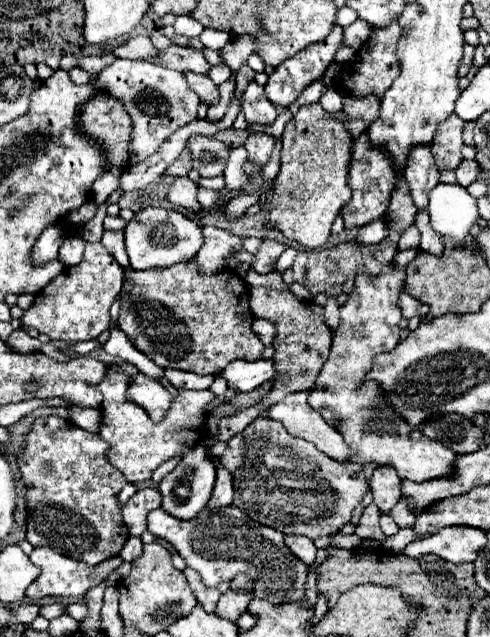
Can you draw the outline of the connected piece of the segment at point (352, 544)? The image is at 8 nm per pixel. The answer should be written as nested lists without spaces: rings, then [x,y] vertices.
[[[350,534],[350,536],[334,536],[334,540],[332,540],[332,546],[336,546],[336,548],[348,548],[348,550],[352,550],[352,548],[356,548],[356,546],[360,546],[360,538],[356,536],[356,534]]]

